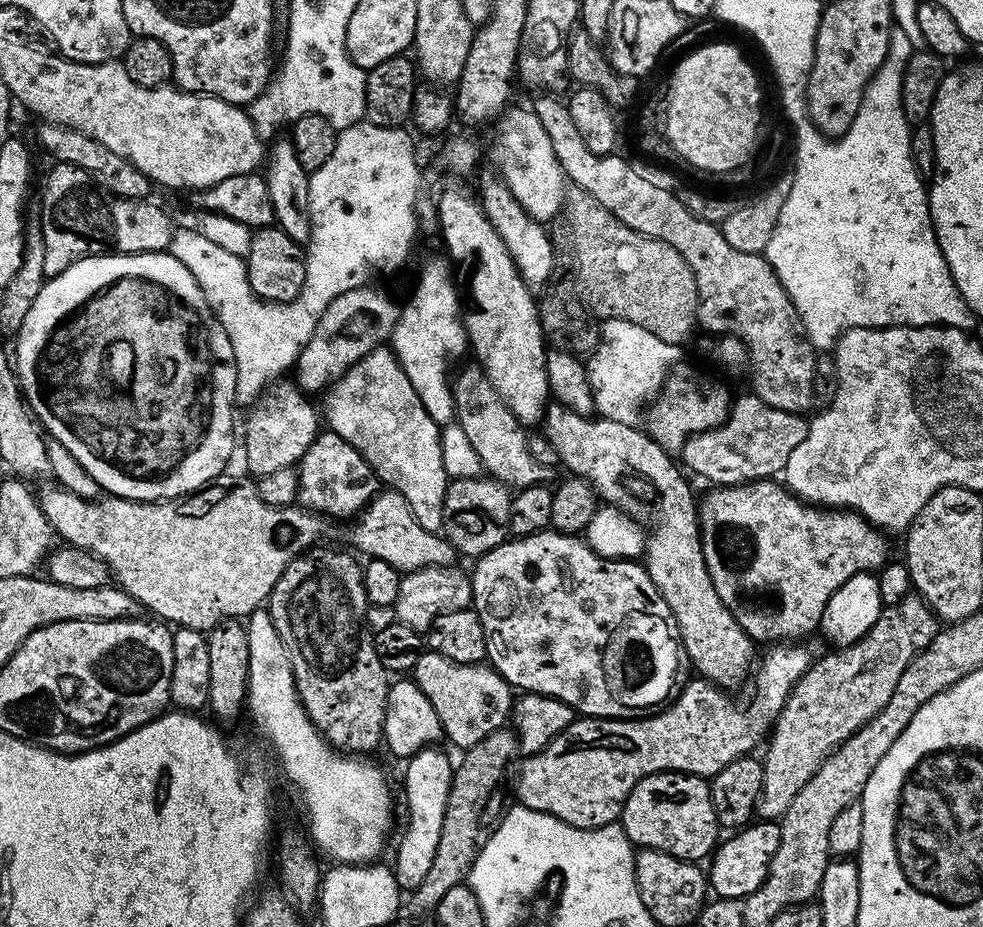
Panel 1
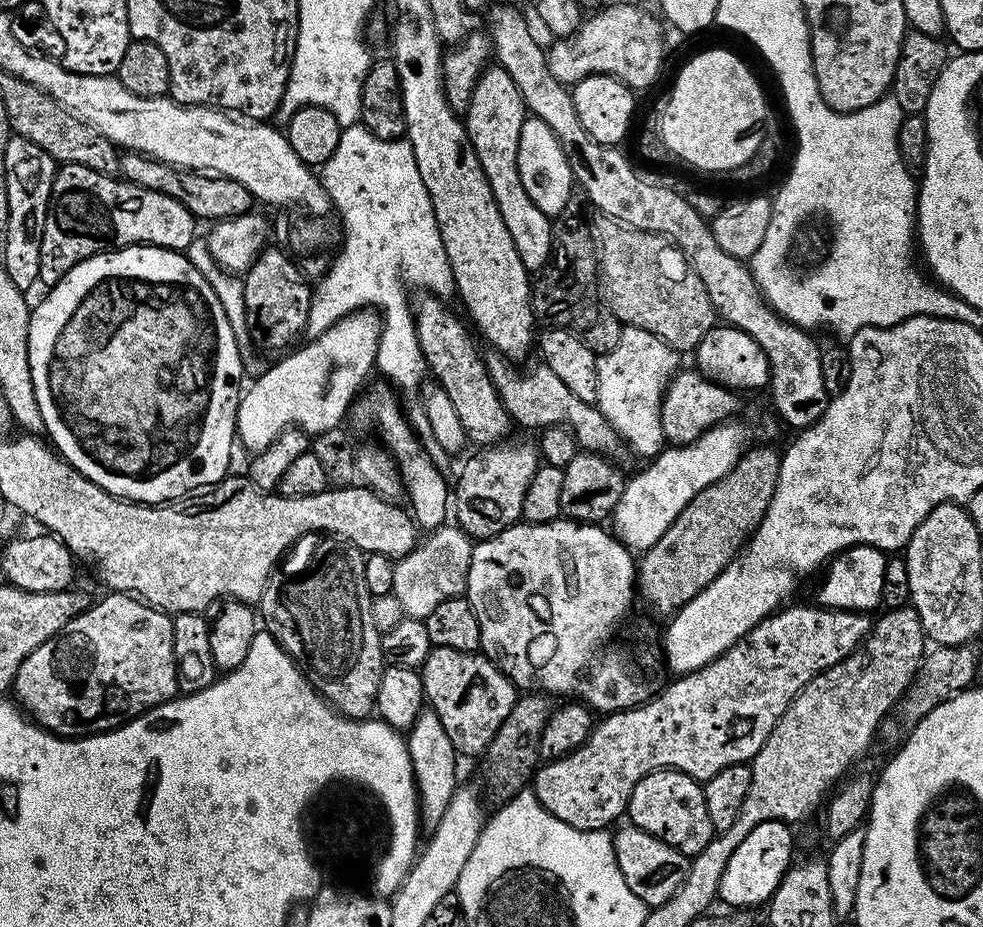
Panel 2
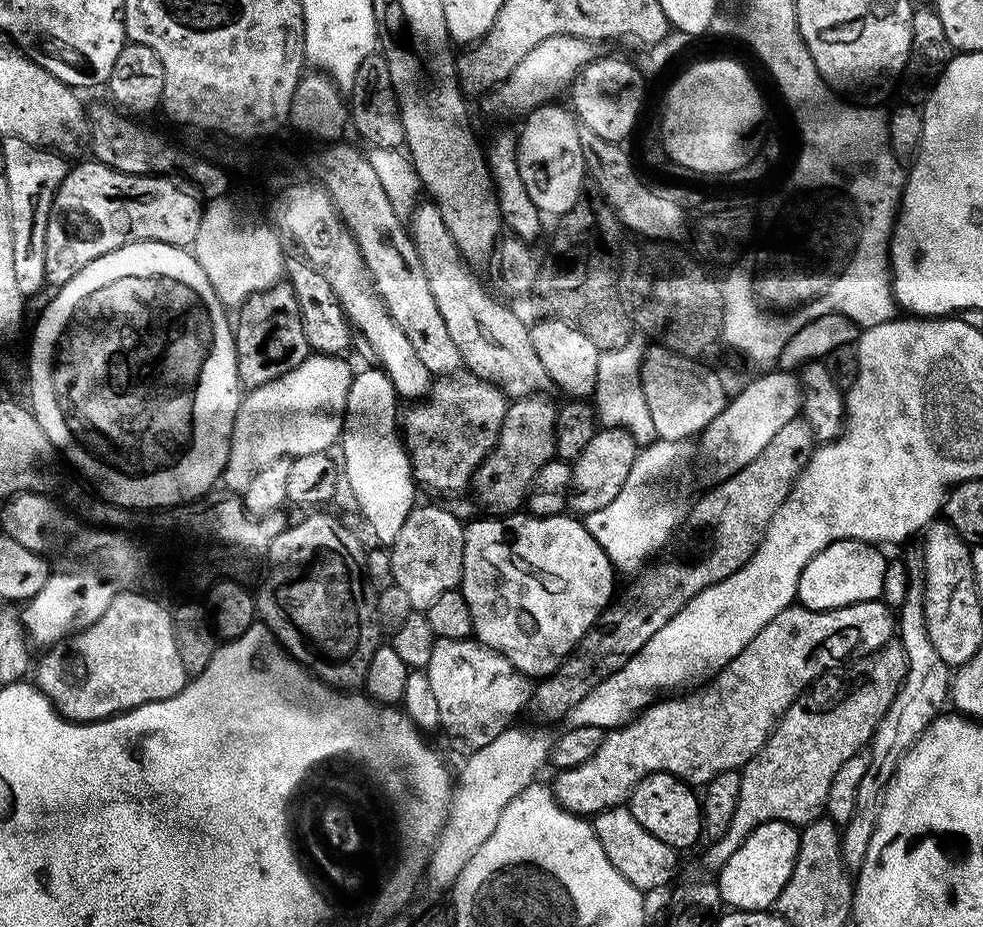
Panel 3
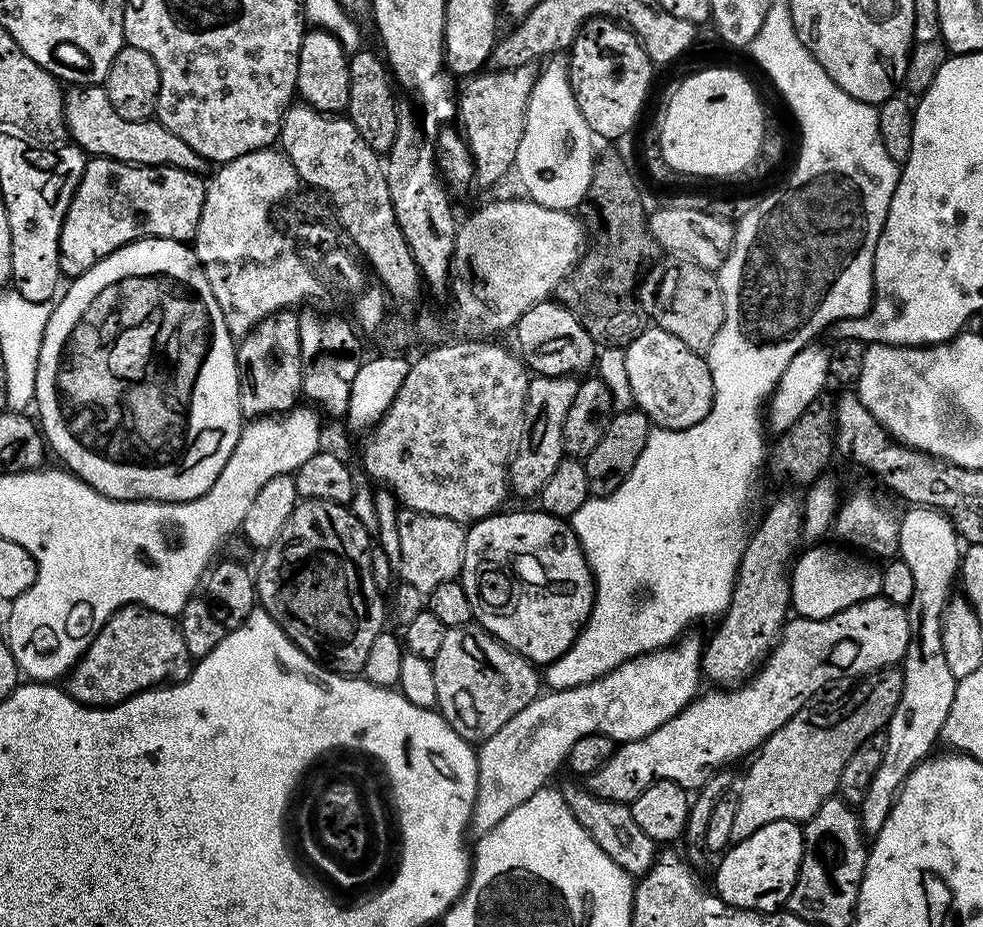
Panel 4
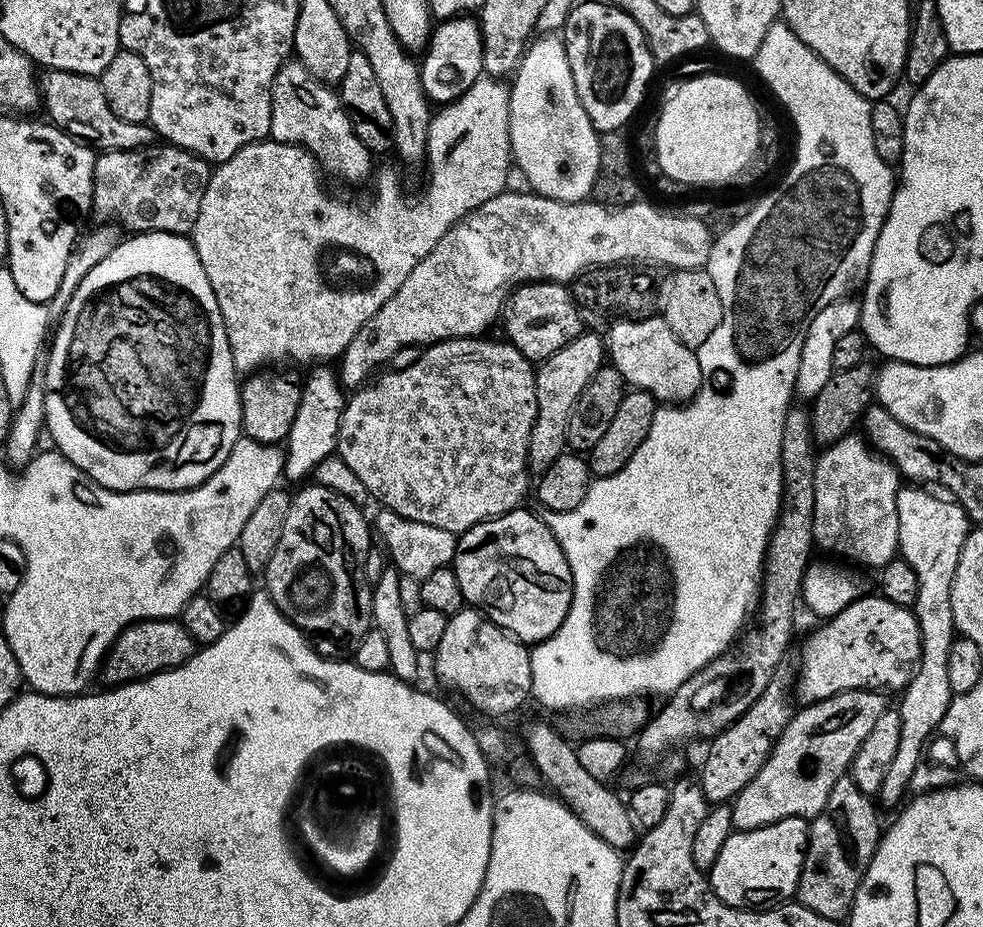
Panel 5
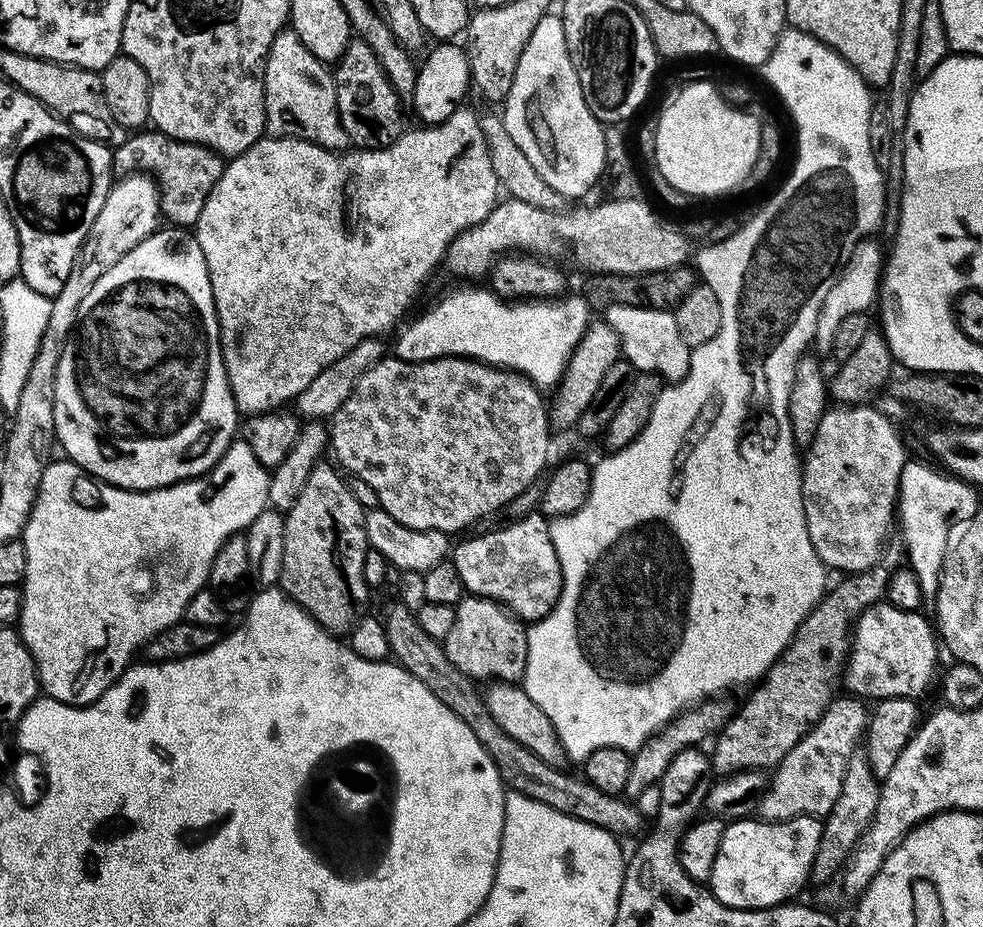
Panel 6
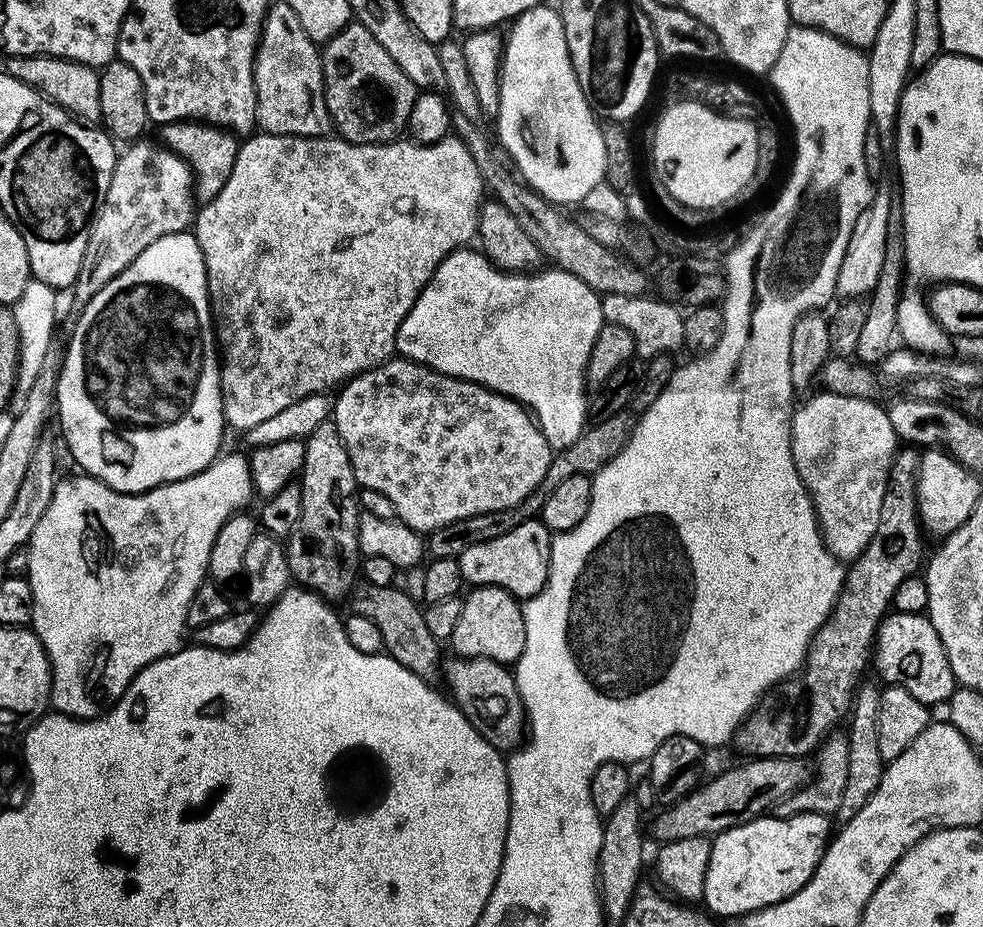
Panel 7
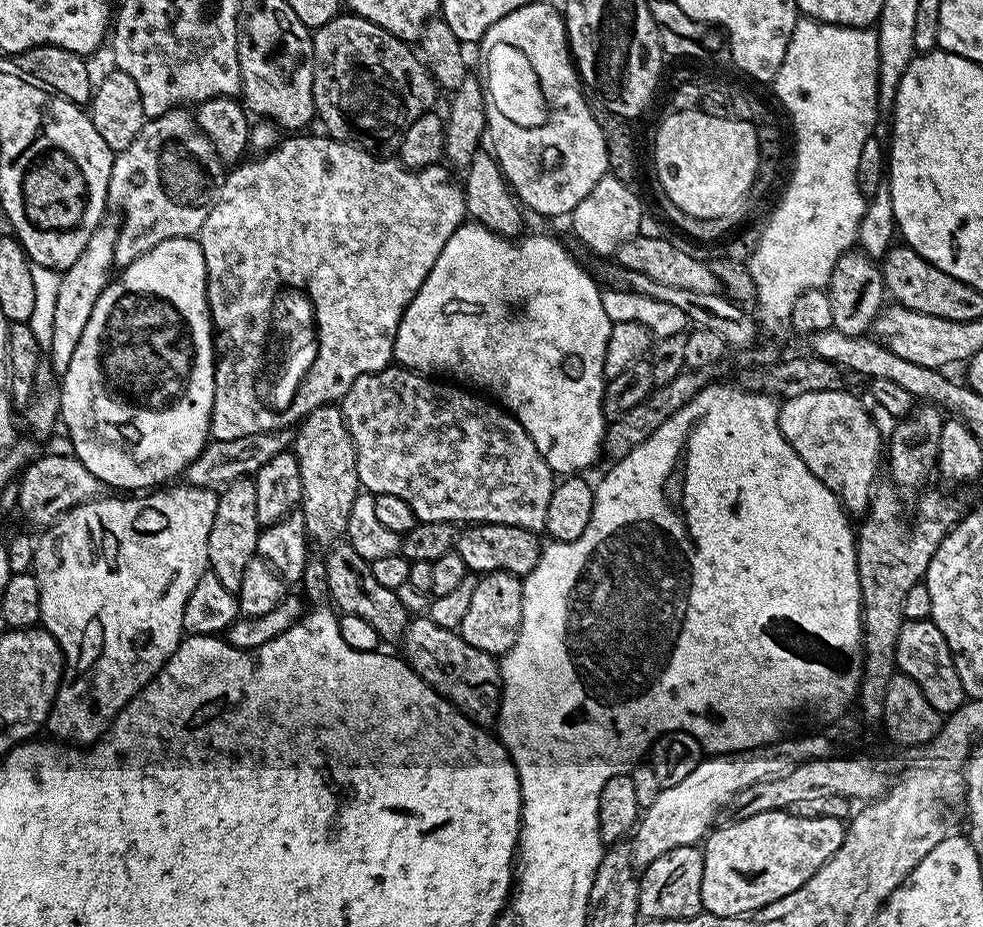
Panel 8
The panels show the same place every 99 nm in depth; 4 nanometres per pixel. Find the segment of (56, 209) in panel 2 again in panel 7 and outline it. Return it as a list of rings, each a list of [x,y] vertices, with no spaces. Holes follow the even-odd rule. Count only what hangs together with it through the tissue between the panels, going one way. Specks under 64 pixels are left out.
[[[179,120],[173,124],[159,125],[159,139],[165,148],[178,154],[192,167],[194,196],[201,205],[206,205],[230,182],[230,170],[234,170],[234,158],[238,158],[241,141],[235,132],[219,128],[217,124],[205,124],[203,120]]]

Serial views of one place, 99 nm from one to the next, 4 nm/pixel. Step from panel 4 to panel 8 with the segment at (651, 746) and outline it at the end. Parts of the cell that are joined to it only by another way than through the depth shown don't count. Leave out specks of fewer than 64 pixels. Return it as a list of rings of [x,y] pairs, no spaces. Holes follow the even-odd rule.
[[[910,620],[905,622],[898,634],[896,667],[903,675],[914,678],[922,686],[922,694],[930,698],[930,706],[942,714],[951,714],[966,703],[964,687],[958,678],[958,670],[952,661],[950,646],[942,638],[942,630],[931,620]]]

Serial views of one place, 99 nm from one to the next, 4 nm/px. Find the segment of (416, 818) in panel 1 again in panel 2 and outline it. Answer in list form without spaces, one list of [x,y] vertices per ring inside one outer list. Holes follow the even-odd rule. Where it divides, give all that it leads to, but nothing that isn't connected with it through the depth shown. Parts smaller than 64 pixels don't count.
[[[425,708],[412,724],[406,734],[406,746],[410,754],[412,776],[415,778],[417,803],[420,810],[421,827],[431,832],[442,820],[446,807],[449,806],[450,798],[456,792],[456,760],[458,753],[442,722],[432,709]]]

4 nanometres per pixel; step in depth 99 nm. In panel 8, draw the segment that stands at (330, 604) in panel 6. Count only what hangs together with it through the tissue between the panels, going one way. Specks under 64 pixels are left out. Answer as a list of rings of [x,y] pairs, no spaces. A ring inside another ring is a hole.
[[[324,404],[299,421],[294,432],[294,451],[302,474],[298,508],[304,513],[309,541],[331,546],[347,533],[354,498],[362,492],[354,442],[339,407]]]

